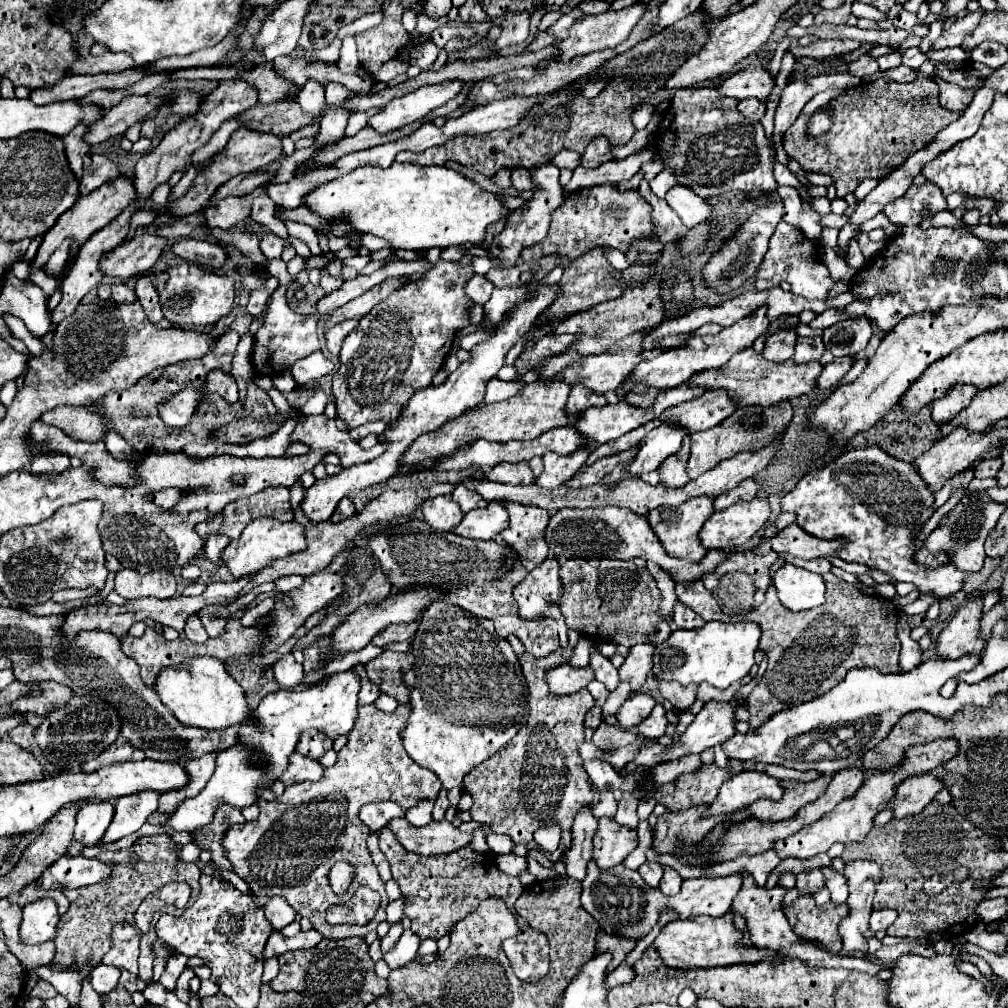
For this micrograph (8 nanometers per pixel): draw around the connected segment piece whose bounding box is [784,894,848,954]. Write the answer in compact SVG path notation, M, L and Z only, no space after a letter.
M800 894L790 906L784 908L784 916L796 936L820 942L828 952L838 954L842 940L838 936L838 924L848 914L846 904L824 904L816 906L810 894Z

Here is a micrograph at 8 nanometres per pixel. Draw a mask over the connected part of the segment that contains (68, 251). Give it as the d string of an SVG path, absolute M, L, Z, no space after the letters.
M66 238L66 240L56 248L56 252L52 252L52 256L48 258L48 262L44 264L44 272L46 272L50 278L62 278L62 276L64 276L66 264L70 262L70 256L72 256L72 244L74 244L74 240L72 240L72 238Z

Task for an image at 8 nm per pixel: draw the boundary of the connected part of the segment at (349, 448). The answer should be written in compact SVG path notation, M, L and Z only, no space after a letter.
M324 414L302 416L290 434L290 442L302 442L310 450L322 450L322 448L332 450L342 458L342 464L346 468L358 462L374 460L384 450L384 444L376 444L370 450L362 450L358 442L350 440L348 432L342 432L336 428L336 420L330 420Z

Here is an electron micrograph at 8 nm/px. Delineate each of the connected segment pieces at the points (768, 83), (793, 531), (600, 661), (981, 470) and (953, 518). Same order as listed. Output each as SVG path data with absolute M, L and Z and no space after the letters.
M748 66L746 70L724 78L722 84L716 90L722 92L724 96L732 96L732 98L738 98L738 100L754 96L760 102L768 104L774 84L776 82L774 82L774 78L770 76L770 72L766 68Z
M790 524L784 530L780 530L776 536L772 536L766 542L760 542L752 552L754 554L768 554L768 552L786 552L798 558L818 558L818 556L834 556L838 552L838 548L842 548L844 544L840 542L830 542L830 540L818 540L806 532L802 532L802 528L798 528L798 524Z
M592 648L592 658L590 658L590 666L596 672L596 680L602 682L606 686L606 690L616 690L620 684L620 676L618 670L612 666L612 662L608 658L604 658L596 648Z
M994 458L994 460L984 460L974 468L974 478L994 478L998 474L998 470L1002 468L1002 460Z
M978 492L978 494L966 494L958 506L948 514L948 522L938 526L936 530L930 532L930 536L924 540L924 546L928 550L944 550L950 554L950 562L954 562L962 572L980 572L984 566L984 540L988 536L988 532L996 526L1000 514L1006 510L1004 504L992 502L986 492Z

